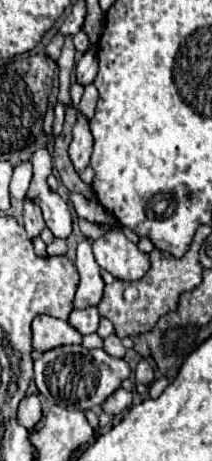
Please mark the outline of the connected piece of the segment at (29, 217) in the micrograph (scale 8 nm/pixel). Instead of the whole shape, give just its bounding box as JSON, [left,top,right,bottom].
[24,200,44,240]

